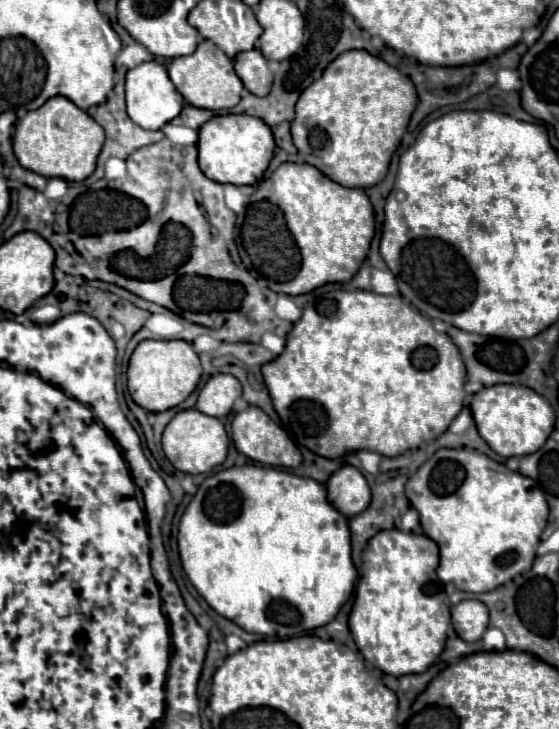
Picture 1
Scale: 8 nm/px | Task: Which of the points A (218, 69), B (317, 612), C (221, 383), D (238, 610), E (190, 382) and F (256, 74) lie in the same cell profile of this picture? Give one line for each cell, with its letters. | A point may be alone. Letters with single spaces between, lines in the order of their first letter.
A
B D
C
E
F

